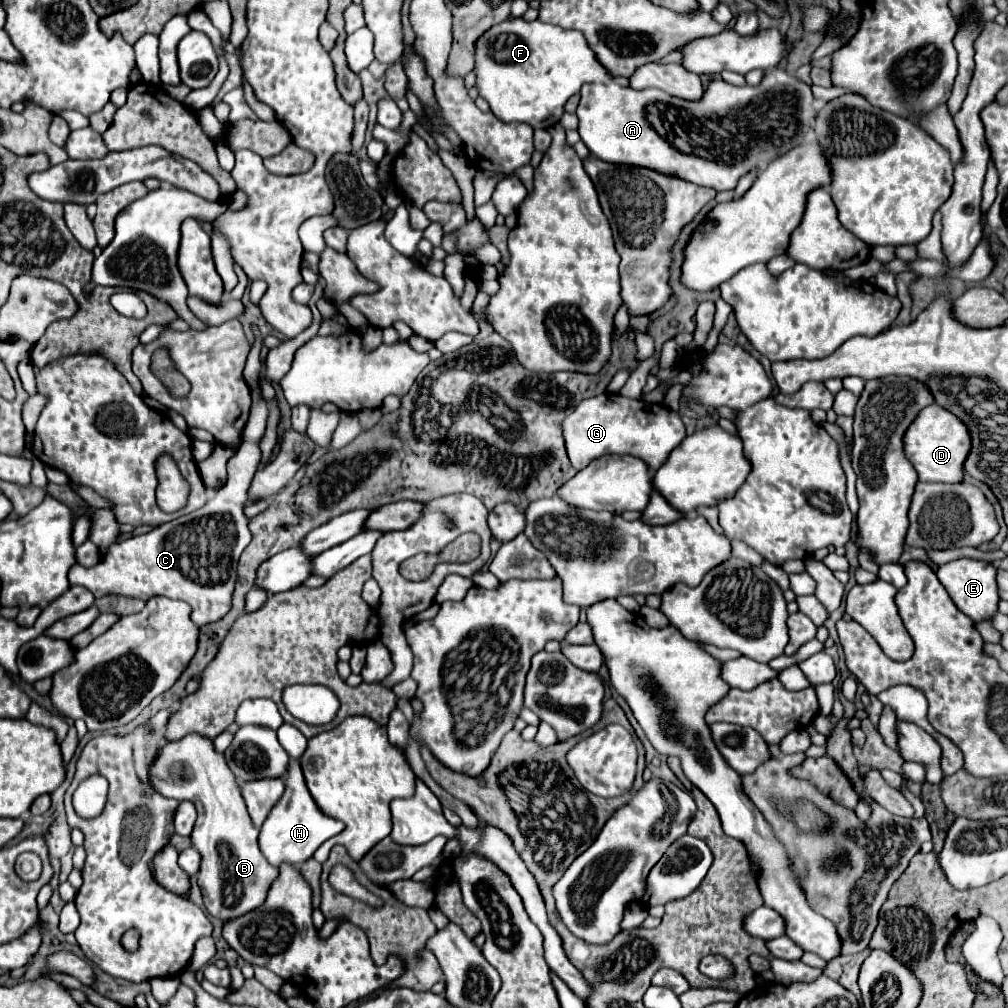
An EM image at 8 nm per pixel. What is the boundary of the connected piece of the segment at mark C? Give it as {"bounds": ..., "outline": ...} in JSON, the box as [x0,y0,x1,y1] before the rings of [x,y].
{"bounds":[69,326,267,627],"outline":[[[253,326],[252,330],[255,341],[247,357],[243,377],[251,389],[253,405],[243,431],[243,443],[227,465],[227,485],[221,491],[211,493],[205,507],[175,521],[163,523],[145,535],[113,543],[107,549],[107,555],[95,567],[83,567],[75,563],[69,571],[71,585],[81,585],[89,589],[96,599],[105,595],[123,595],[141,601],[147,601],[155,595],[181,599],[191,605],[191,619],[199,627],[221,619],[231,609],[231,595],[237,581],[237,561],[241,551],[251,541],[243,509],[249,483],[261,459],[259,439],[263,437],[267,425],[267,403],[261,397],[261,389],[257,384],[261,370],[260,351],[263,338],[256,326]]]}

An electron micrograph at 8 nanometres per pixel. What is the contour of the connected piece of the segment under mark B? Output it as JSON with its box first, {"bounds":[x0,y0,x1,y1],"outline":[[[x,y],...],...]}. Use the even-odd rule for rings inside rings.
{"bounds":[149,735,279,921],"outline":[[[187,735],[179,741],[167,743],[149,765],[149,783],[163,797],[189,799],[199,809],[191,843],[201,853],[197,881],[207,911],[213,917],[227,921],[259,907],[279,875],[279,869],[265,861],[265,855],[257,845],[259,831],[253,827],[245,809],[237,779],[227,767],[225,757],[213,749],[213,741],[201,735]]]}

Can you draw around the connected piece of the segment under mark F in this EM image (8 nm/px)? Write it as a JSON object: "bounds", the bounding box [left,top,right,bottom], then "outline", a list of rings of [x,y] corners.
{"bounds":[475,17,629,129],"outline":[[[513,17],[509,21],[501,21],[487,29],[475,45],[475,77],[477,77],[477,91],[479,95],[489,103],[491,111],[495,117],[499,117],[505,123],[519,121],[527,123],[533,129],[549,129],[553,127],[561,115],[567,99],[575,93],[585,83],[617,83],[617,85],[628,86],[629,79],[626,77],[609,77],[609,73],[599,65],[597,57],[589,49],[585,37],[577,31],[553,27],[541,21],[531,21],[527,23],[521,17]]]}

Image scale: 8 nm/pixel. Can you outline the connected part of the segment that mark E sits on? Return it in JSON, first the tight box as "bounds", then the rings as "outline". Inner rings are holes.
{"bounds":[937,559,1001,623],"outline":[[[975,559],[949,561],[937,569],[937,577],[945,585],[949,597],[953,599],[957,609],[961,613],[965,613],[969,619],[973,619],[973,623],[993,619],[1001,597],[999,597],[999,587],[997,587],[997,569],[991,563],[975,561]]]}

